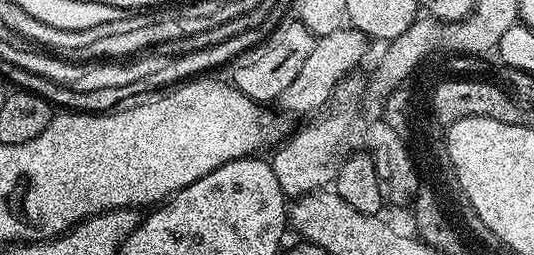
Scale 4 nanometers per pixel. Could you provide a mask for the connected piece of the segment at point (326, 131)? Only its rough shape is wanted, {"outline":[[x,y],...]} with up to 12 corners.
{"outline":[[343,111],[294,132],[270,156],[283,194],[334,184],[348,154]]}

